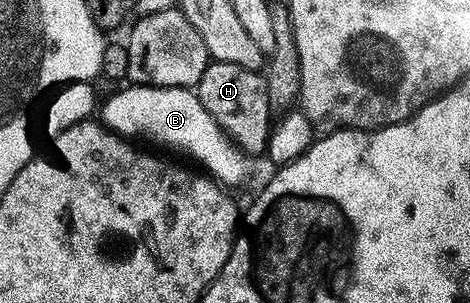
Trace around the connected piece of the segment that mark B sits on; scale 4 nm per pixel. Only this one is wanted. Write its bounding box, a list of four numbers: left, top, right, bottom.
[99,84,249,187]

